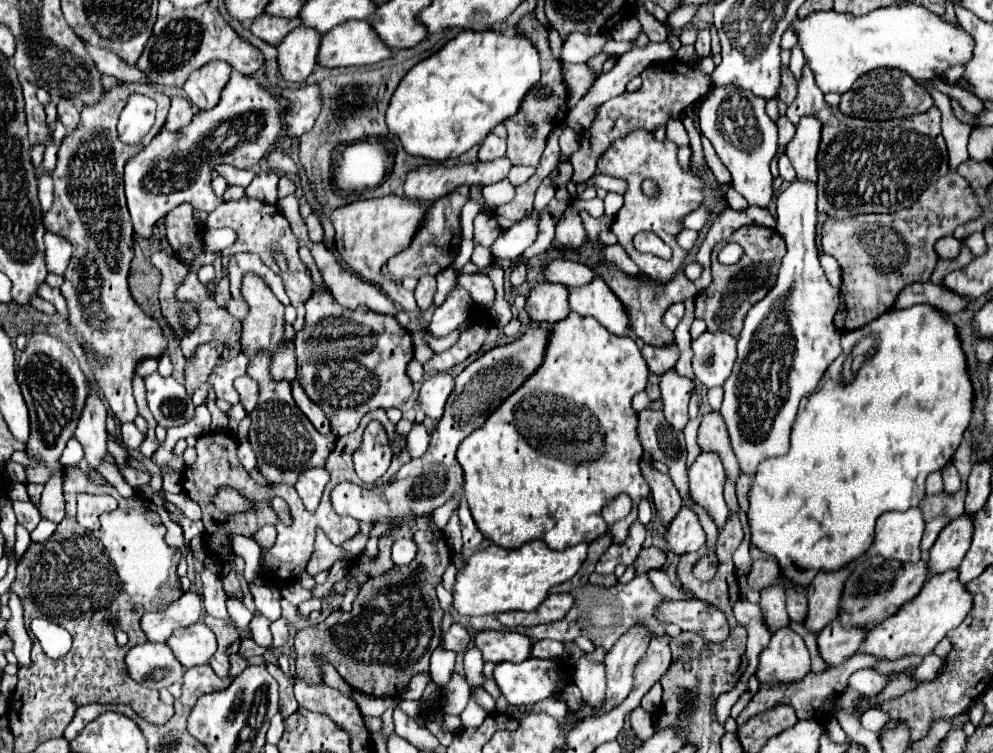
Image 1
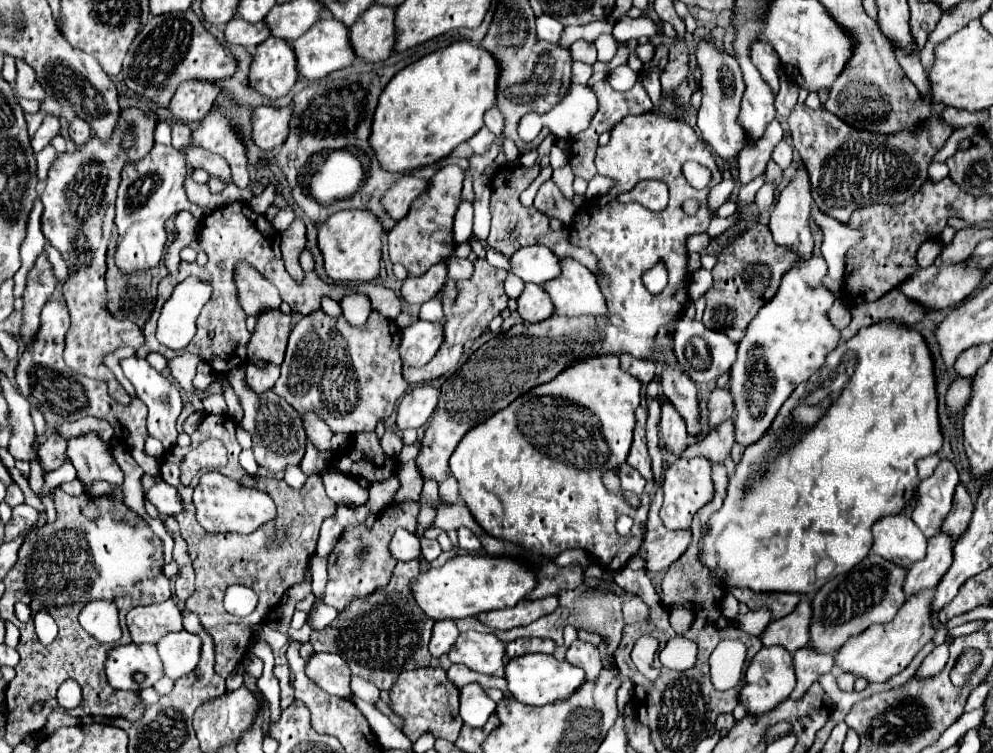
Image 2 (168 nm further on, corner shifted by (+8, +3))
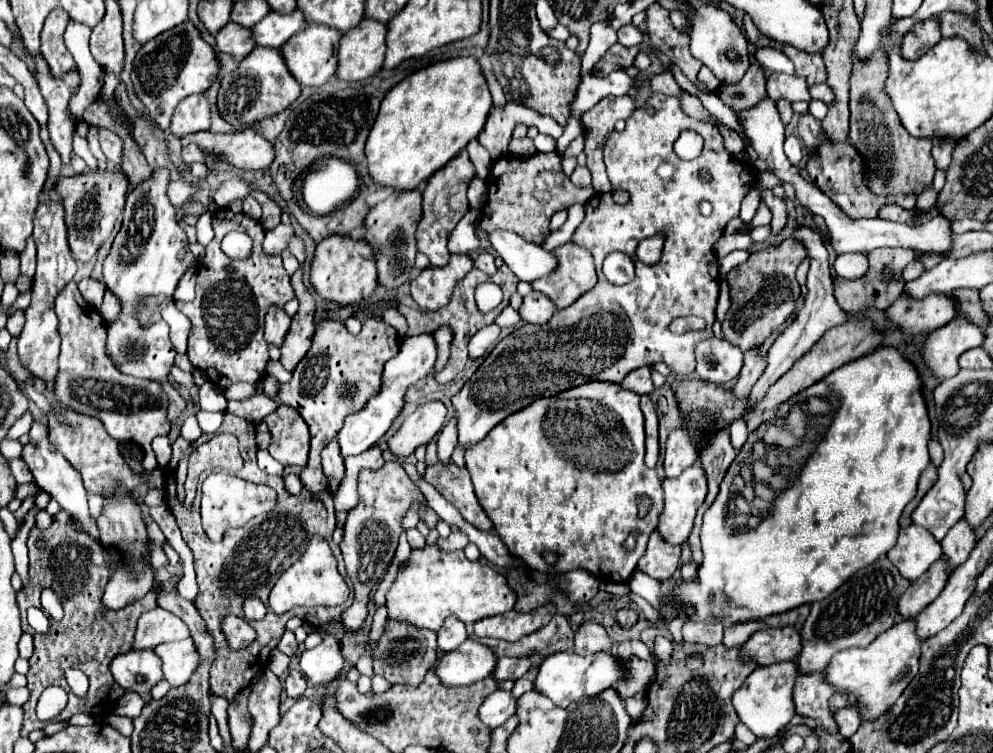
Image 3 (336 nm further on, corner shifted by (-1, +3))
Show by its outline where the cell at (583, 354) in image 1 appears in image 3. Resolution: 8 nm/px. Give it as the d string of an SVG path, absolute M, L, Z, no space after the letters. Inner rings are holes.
M590 381L578 387L572 387L568 391L562 391L554 397L546 397L546 399L538 399L534 403L530 403L528 407L508 415L504 421L500 421L500 425L496 425L496 429L492 429L492 433L488 433L484 437L484 441L480 441L480 445L474 445L472 449L466 451L466 469L472 475L472 483L474 483L474 491L476 497L482 505L482 509L486 511L486 515L490 517L494 531L500 535L502 543L508 547L508 551L516 557L520 557L530 569L548 573L548 571L572 571L572 569L584 569L588 573L592 573L594 577L600 577L600 581L616 581L616 583L624 583L630 579L630 575L634 573L638 559L644 555L648 544L648 535L656 529L660 513L664 509L664 493L662 483L656 475L654 469L648 469L644 465L644 417L640 411L640 395L624 389L618 383L606 383L606 381ZM638 495L648 495L654 505L650 509L650 513L646 517L638 517L638 509L636 509L636 497ZM632 529L640 531L640 537L636 541L636 547L632 551L628 551L624 547L624 541L628 537L628 533ZM544 551L552 551L558 555L558 561L554 565L548 565L544 561Z

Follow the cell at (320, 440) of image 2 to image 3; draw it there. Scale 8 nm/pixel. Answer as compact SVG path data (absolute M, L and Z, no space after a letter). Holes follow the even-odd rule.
M332 439L322 451L322 469L328 477L328 489L332 489L334 493L344 477L344 459L340 457L340 447L336 439Z

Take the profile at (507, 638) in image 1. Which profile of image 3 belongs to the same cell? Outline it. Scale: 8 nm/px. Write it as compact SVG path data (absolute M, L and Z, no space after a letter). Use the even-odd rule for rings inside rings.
M466 639L458 649L444 653L436 663L436 673L440 681L448 687L472 685L494 673L496 653L474 639Z

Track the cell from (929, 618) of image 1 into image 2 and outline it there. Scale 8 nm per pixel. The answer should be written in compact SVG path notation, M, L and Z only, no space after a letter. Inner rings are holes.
M927 589L923 593L907 597L907 601L897 611L893 621L883 623L883 625L871 625L861 635L851 637L835 653L835 665L841 667L845 673L867 679L867 683L885 683L893 675L901 673L913 661L913 657L923 649L923 645L935 635L935 629L931 627L933 593L935 593L935 589Z

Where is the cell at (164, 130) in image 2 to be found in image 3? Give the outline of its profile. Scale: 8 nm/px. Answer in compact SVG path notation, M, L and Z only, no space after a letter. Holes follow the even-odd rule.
M256 129L236 133L198 131L180 139L180 143L204 145L206 153L222 155L228 163L240 169L264 169L274 161L274 145Z

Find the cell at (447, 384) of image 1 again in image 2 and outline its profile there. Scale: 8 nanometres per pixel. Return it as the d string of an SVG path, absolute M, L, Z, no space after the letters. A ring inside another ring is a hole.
M417 385L407 393L397 411L397 429L419 429L423 427L437 407L437 389L431 385Z

